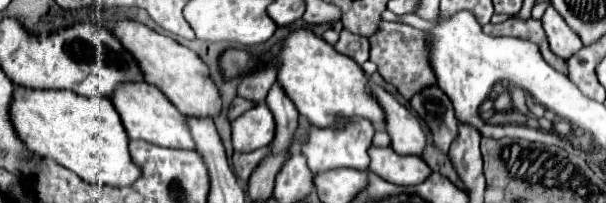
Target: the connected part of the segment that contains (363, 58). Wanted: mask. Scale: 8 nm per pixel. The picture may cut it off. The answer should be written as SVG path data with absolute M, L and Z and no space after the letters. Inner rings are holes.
M340 31L340 39L334 43L334 49L342 55L352 57L358 65L362 65L368 61L370 45L368 45L368 37L360 37L350 31Z

